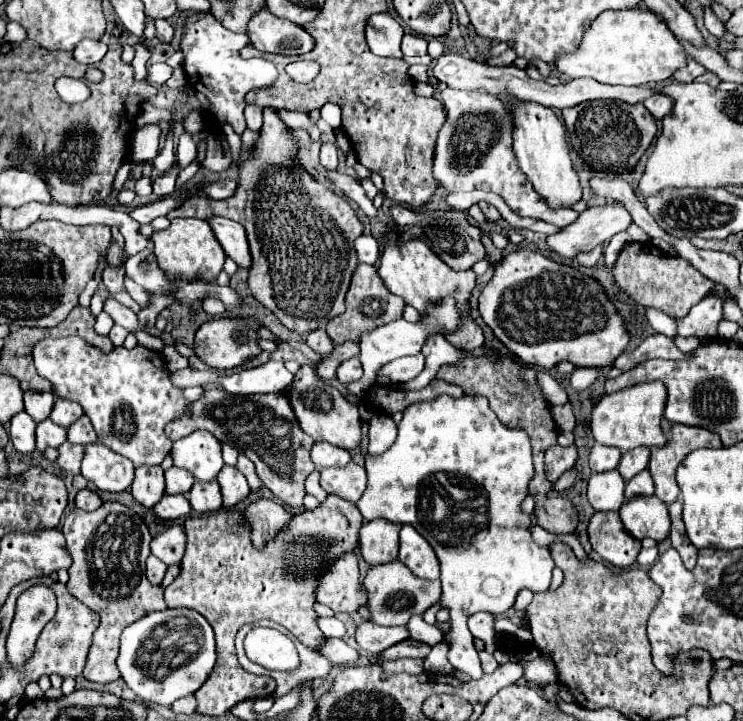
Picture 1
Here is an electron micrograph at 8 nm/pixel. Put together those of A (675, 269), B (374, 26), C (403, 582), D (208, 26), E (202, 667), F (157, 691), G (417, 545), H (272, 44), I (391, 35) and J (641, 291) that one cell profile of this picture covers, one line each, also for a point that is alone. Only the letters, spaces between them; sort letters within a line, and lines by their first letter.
A J
B I
C
D
E F
G
H

